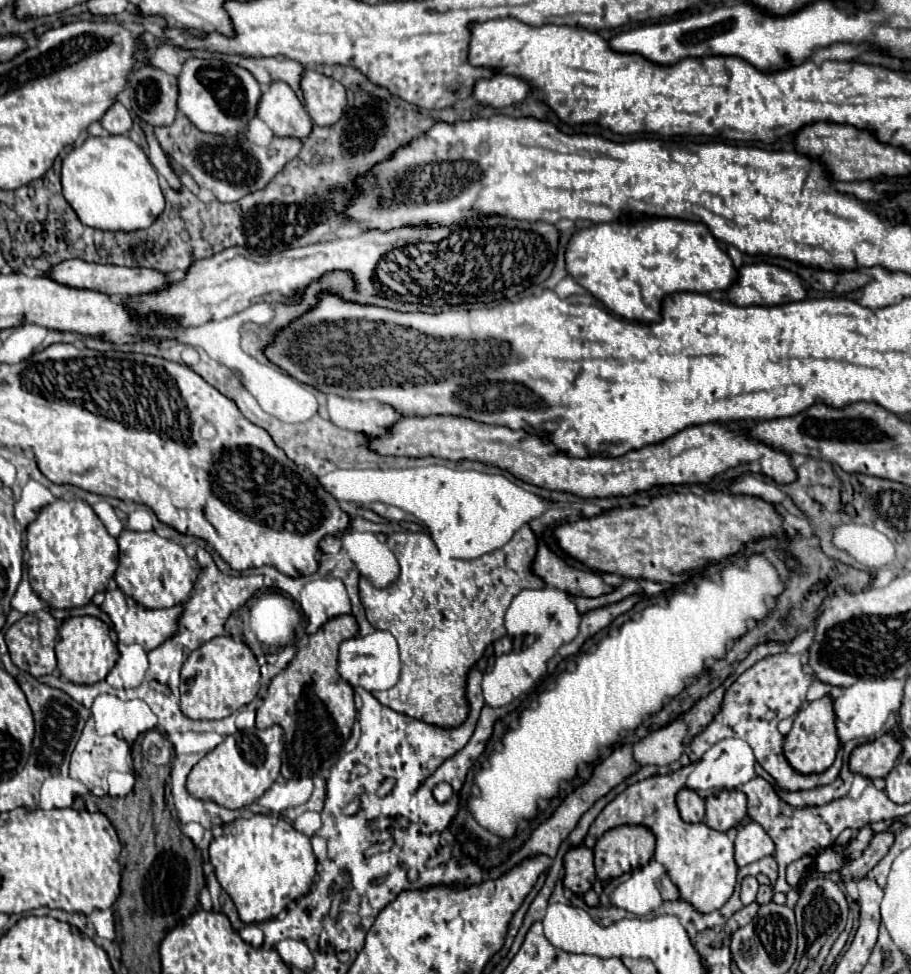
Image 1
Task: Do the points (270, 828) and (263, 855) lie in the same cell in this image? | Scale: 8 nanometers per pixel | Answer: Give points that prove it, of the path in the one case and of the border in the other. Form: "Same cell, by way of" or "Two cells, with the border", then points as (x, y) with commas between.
Same cell, by way of (266, 852)

